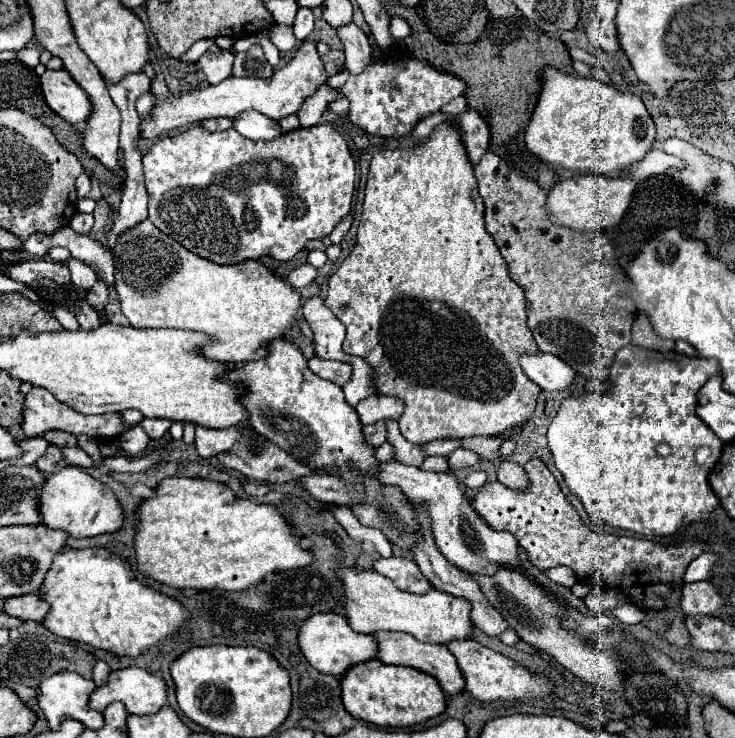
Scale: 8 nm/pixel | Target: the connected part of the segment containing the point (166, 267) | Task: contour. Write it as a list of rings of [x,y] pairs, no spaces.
[[[146,219],[128,233],[118,237],[114,249],[114,287],[118,289],[118,299],[122,305],[122,313],[130,319],[130,325],[144,329],[186,329],[198,331],[210,337],[210,343],[202,347],[202,355],[222,363],[240,363],[254,361],[266,355],[268,343],[274,337],[288,337],[294,325],[294,317],[298,307],[302,305],[300,295],[280,277],[272,275],[258,261],[244,261],[238,265],[216,265],[210,263],[186,247],[178,245],[172,237],[164,235],[160,229]]]

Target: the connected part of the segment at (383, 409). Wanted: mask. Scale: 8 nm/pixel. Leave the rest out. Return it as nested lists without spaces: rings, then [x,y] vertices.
[[[374,394],[360,401],[355,410],[360,421],[364,425],[368,425],[368,423],[376,423],[382,419],[398,419],[398,415],[402,413],[402,403],[394,397],[382,397],[382,395]]]

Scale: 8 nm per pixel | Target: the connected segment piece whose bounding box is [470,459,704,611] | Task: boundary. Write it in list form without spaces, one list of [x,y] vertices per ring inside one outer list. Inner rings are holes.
[[[540,459],[528,461],[524,467],[532,481],[530,491],[518,493],[500,481],[494,481],[486,483],[470,501],[486,525],[494,531],[510,531],[520,547],[528,551],[532,563],[542,571],[566,565],[576,571],[580,581],[598,581],[606,583],[606,587],[620,589],[630,601],[638,601],[644,609],[678,609],[680,589],[684,585],[682,575],[688,563],[704,551],[702,543],[686,541],[682,545],[660,545],[640,537],[594,533],[580,521],[578,513],[560,491],[558,481]],[[634,579],[638,581],[638,587],[634,587]]]

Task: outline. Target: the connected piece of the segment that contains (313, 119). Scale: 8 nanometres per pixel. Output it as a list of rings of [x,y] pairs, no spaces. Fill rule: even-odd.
[[[394,55],[386,63],[376,63],[366,69],[362,75],[352,75],[342,91],[336,91],[332,87],[322,85],[312,97],[308,97],[300,107],[298,107],[298,119],[302,127],[312,127],[318,125],[328,101],[336,101],[340,97],[350,99],[350,121],[360,125],[364,131],[372,135],[382,135],[382,137],[394,137],[400,139],[404,135],[410,135],[412,129],[416,127],[418,119],[424,115],[430,115],[438,111],[442,105],[446,105],[450,99],[462,95],[466,91],[466,83],[454,75],[442,73],[432,69],[426,61],[412,59],[412,57],[402,57]]]

